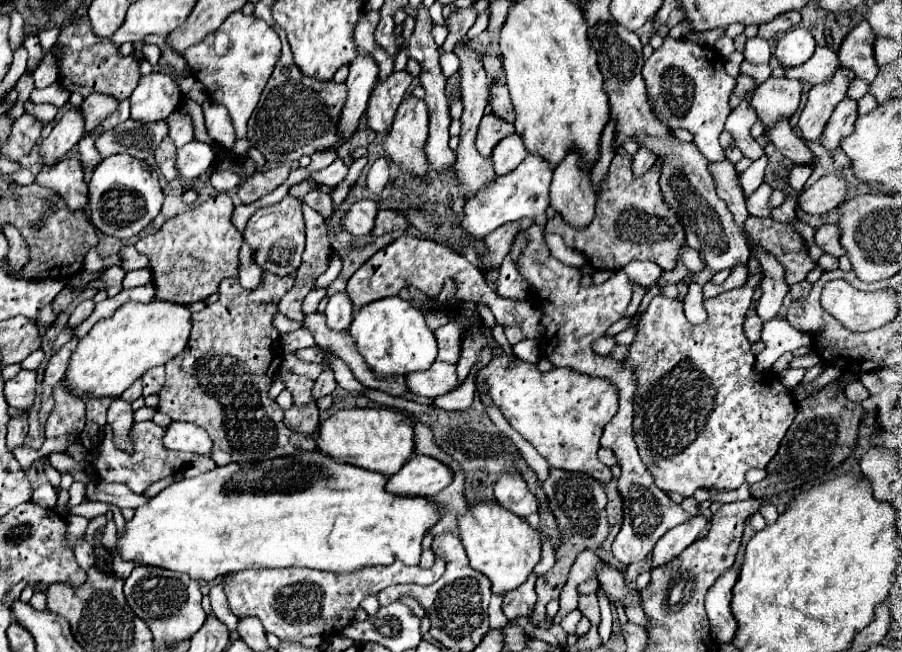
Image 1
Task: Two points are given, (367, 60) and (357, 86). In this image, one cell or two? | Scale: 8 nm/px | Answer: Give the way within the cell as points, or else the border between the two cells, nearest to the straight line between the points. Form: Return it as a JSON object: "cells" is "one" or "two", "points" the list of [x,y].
{"cells":"one","points":[[361,82]]}

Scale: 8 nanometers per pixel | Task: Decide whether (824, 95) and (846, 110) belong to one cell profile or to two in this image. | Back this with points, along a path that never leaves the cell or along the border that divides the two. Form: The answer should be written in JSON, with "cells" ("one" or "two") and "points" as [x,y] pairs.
{"cells":"two","points":[[821,143],[824,128],[826,128],[832,112],[847,97]]}

